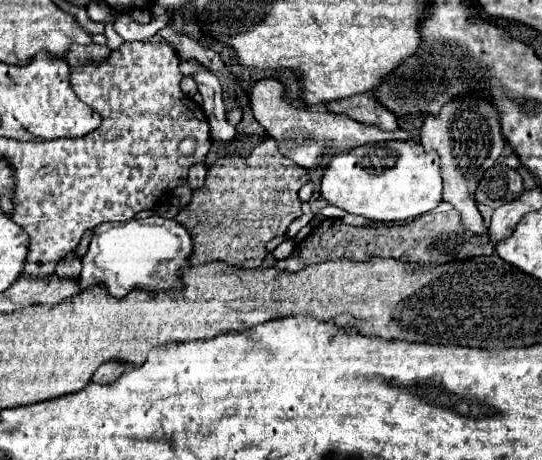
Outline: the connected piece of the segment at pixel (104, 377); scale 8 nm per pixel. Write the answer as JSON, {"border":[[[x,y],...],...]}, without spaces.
{"border":[[[110,360],[110,362],[104,362],[92,376],[92,382],[98,382],[98,384],[110,384],[114,382],[122,372],[126,370],[126,364],[122,360]]]}

